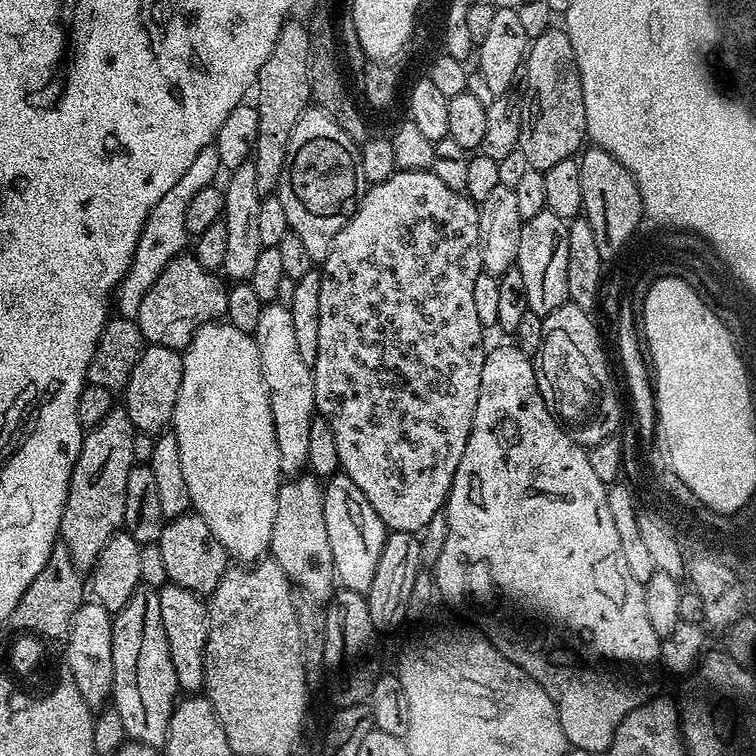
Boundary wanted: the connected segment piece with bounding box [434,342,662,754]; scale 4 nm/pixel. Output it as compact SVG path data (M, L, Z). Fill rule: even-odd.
M509 342L501 348L487 353L482 366L482 386L478 394L478 406L474 410L474 422L470 430L470 438L466 442L466 450L462 454L462 462L458 462L458 470L452 479L452 488L448 491L446 515L448 529L446 542L442 542L442 554L438 554L434 565L435 591L452 608L465 612L470 619L476 620L475 627L496 649L510 662L514 662L530 678L534 678L550 694L556 703L558 718L562 722L562 730L566 734L569 745L581 748L590 754L607 753L612 744L614 734L626 718L626 714L643 704L648 692L648 667L660 659L662 637L654 630L650 622L650 614L646 610L644 584L630 572L629 563L622 552L618 529L614 526L613 515L607 502L608 488L594 474L590 466L587 451L566 431L563 424L552 415L546 406L536 381L536 365L515 343Z

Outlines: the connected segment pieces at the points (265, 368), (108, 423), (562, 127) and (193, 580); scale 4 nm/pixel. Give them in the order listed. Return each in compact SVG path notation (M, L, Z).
M265 303L262 315L258 317L254 339L260 351L262 374L274 418L274 434L278 438L280 471L285 477L291 478L303 473L308 463L310 426L316 412L312 365L302 362L302 354L298 354L294 318L290 318L290 310L286 305Z
M113 406L100 420L100 425L91 429L82 442L60 523L60 540L68 547L70 558L81 570L91 569L102 546L110 542L115 532L121 531L126 514L126 474L130 474L136 460L132 441L136 432L126 410L122 406Z
M549 27L531 41L522 72L522 130L519 152L526 154L529 168L545 172L558 162L573 159L585 147L586 106L582 98L580 71L567 31Z
M190 510L185 516L167 521L158 543L162 550L162 563L166 565L168 583L177 584L191 592L211 594L230 567L227 550L222 542L218 542L218 538L214 538L210 526L206 526L206 522L202 522L195 511Z

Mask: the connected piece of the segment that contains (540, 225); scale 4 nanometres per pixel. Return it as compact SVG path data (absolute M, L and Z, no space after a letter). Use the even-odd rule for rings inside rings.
M547 210L534 214L522 226L522 238L518 242L518 258L514 267L522 270L522 283L526 285L528 311L541 318L549 316L563 304L569 303L566 286L566 262L568 261L568 225L558 214Z

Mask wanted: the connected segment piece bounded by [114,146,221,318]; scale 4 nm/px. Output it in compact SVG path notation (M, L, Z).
M215 146L206 147L200 151L198 158L194 158L194 162L190 162L190 170L186 170L186 174L182 174L182 178L178 178L178 182L174 182L174 186L170 186L170 190L166 190L166 194L162 194L158 202L154 202L154 206L148 212L148 221L144 223L144 229L138 238L132 261L114 293L114 308L119 315L134 318L138 314L138 306L142 306L142 298L146 298L146 290L154 286L158 274L162 274L168 263L187 249L184 248L187 244L189 247L186 206L190 206L190 198L194 198L198 190L209 187L215 181L212 179L215 178L216 172L220 171L218 150Z

